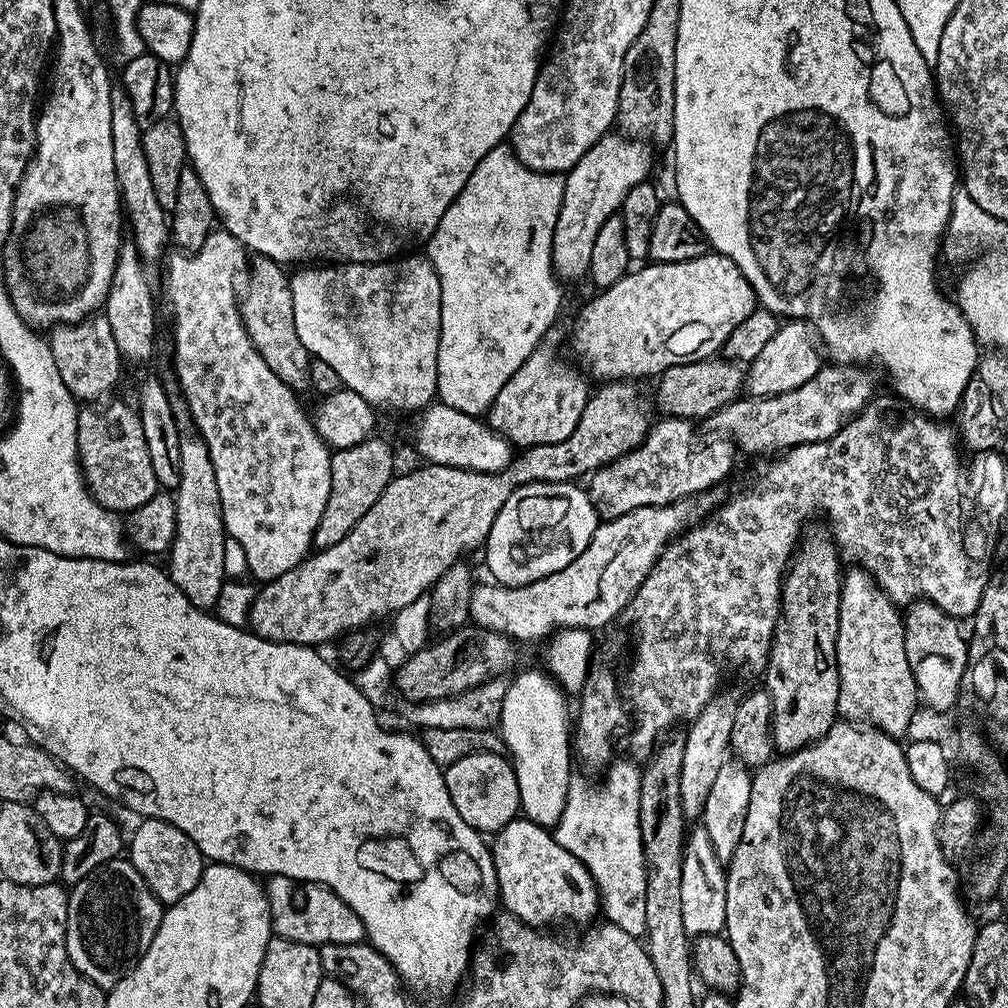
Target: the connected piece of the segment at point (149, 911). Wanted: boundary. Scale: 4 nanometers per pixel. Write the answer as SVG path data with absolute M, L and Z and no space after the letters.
M117 858L98 866L86 878L71 885L68 892L68 913L66 914L66 950L70 954L70 962L90 982L99 988L111 990L127 972L146 954L150 942L154 942L154 934L158 934L158 926L164 917L165 905L146 886L142 874L132 865L131 859Z

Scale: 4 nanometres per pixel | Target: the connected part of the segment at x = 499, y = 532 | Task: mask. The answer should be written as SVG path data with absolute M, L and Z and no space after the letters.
M579 483L527 484L516 488L506 506L498 510L494 526L482 545L488 572L497 585L506 588L538 582L574 562L590 542L598 517L587 491Z

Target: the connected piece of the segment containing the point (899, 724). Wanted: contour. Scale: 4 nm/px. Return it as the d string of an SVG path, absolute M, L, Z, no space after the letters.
M859 566L849 567L843 573L836 665L840 679L837 713L852 722L867 722L888 736L903 737L903 732L911 726L912 719L916 716L916 704L918 705L916 679L910 670L910 658L906 658L904 616L901 609L877 586L873 576Z

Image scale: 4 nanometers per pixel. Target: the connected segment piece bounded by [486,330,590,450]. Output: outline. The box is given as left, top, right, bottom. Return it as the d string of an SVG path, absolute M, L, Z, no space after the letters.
M553 330L545 334L539 348L535 348L530 358L526 358L526 362L514 370L510 382L498 390L498 398L494 398L488 407L488 427L517 449L566 442L566 438L574 434L574 426L578 426L582 410L586 410L590 395L589 377L575 363L567 364L560 357L558 332Z

